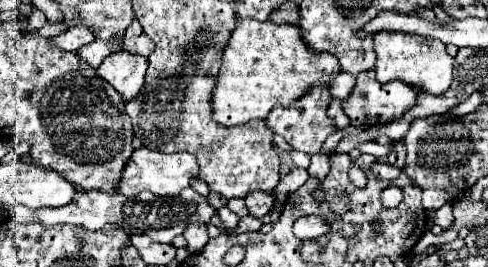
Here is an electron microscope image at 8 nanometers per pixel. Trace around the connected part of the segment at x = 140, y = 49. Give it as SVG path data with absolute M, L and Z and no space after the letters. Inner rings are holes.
M133 19L133 23L125 29L125 33L123 33L123 45L133 55L149 57L149 51L153 51L153 43L143 33L143 27L141 27L141 23L137 19Z

